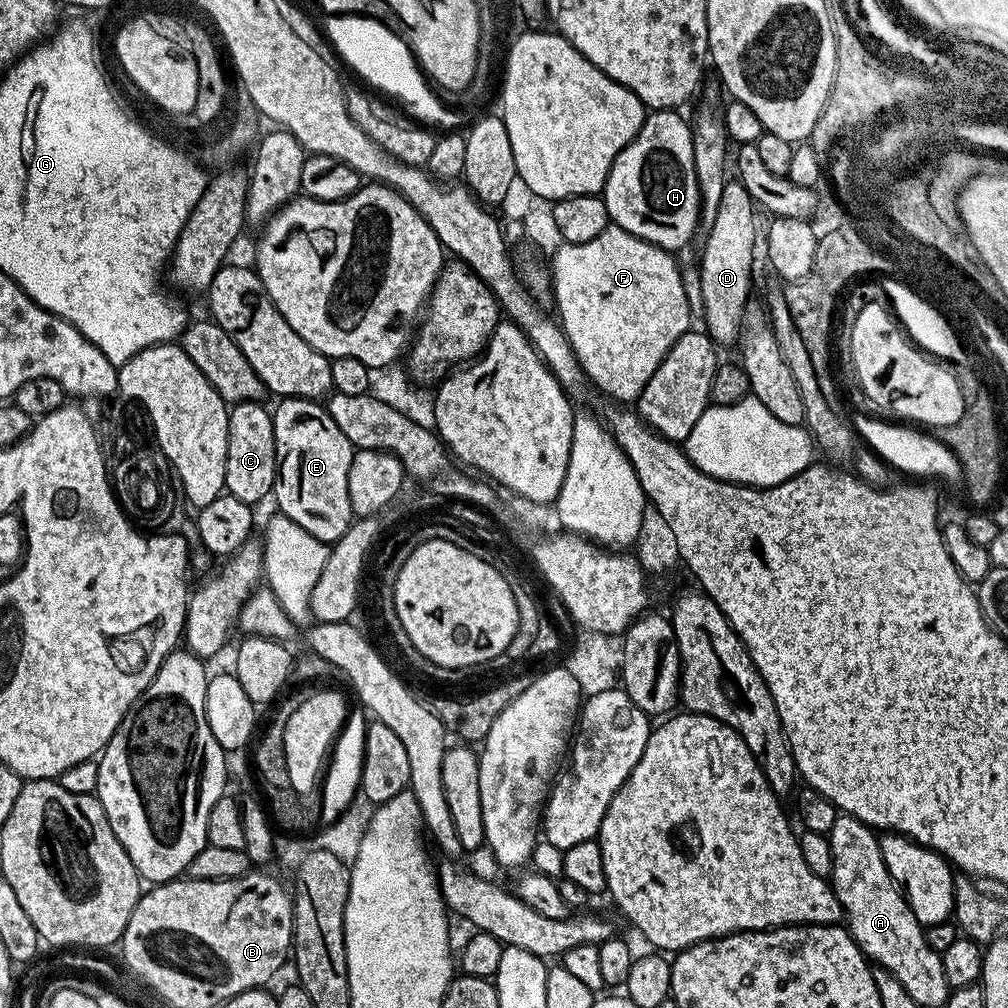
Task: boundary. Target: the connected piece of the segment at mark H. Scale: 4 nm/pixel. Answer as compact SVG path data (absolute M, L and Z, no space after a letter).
M652 110L638 134L614 158L602 193L613 225L659 248L677 250L696 235L700 194L695 176L692 129L676 110Z

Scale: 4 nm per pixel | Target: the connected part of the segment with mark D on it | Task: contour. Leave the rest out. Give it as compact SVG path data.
M732 178L727 181L722 194L721 204L718 206L717 217L713 229L707 239L703 241L704 253L700 256L700 300L704 303L704 324L709 336L717 345L735 345L741 339L746 309L749 307L748 295L752 292L752 251L756 248L758 230L752 221L755 212L752 199L740 181Z

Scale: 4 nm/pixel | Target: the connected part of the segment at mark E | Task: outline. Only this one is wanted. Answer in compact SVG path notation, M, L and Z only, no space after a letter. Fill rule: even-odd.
M284 398L272 412L276 439L274 501L279 515L290 518L329 546L341 540L354 523L350 506L350 462L354 451L350 438L338 430L327 407L315 400Z

